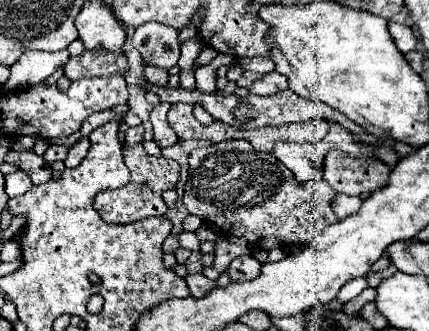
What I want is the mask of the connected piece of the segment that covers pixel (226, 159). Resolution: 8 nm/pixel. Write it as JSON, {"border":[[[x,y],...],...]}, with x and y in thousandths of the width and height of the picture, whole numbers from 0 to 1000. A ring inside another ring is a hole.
{"border":[[[522,423],[513,435],[494,435],[480,447],[462,447],[443,465],[443,532],[429,562],[429,622],[443,647],[466,653],[476,671],[508,683],[513,701],[564,713],[587,743],[634,755],[667,737],[718,737],[737,707],[746,707],[760,683],[783,677],[788,659],[774,640],[774,586],[769,556],[746,538],[727,550],[690,550],[681,520],[648,489],[625,459],[601,459],[573,423]]]}

